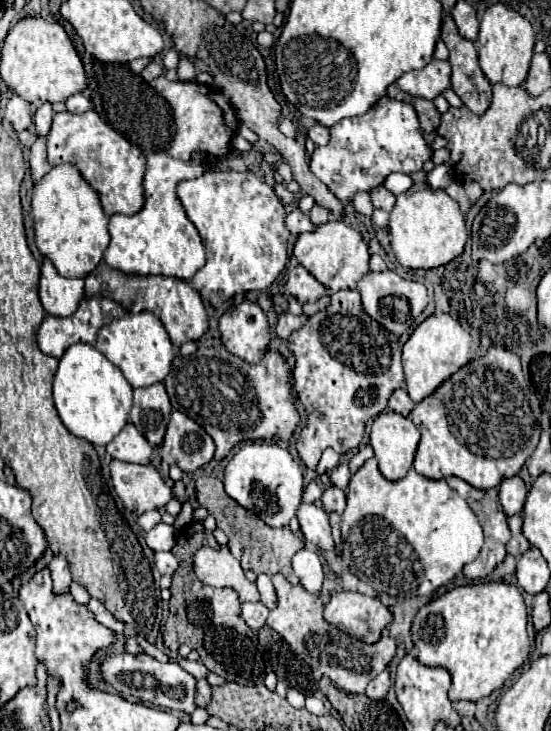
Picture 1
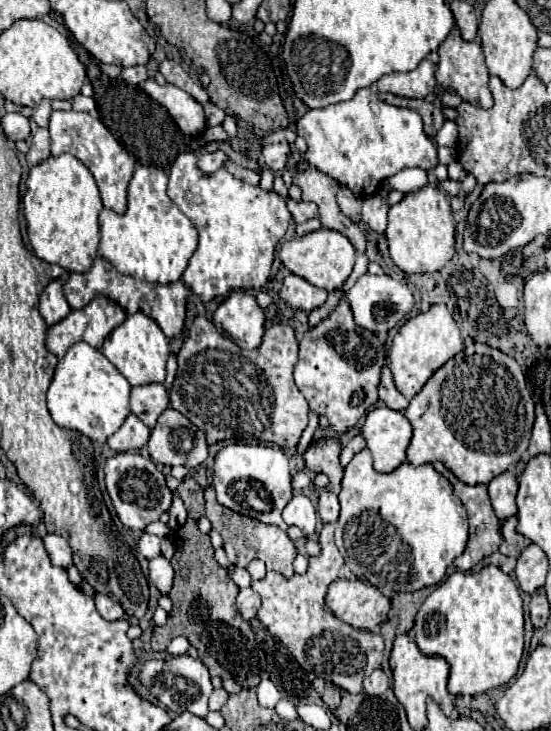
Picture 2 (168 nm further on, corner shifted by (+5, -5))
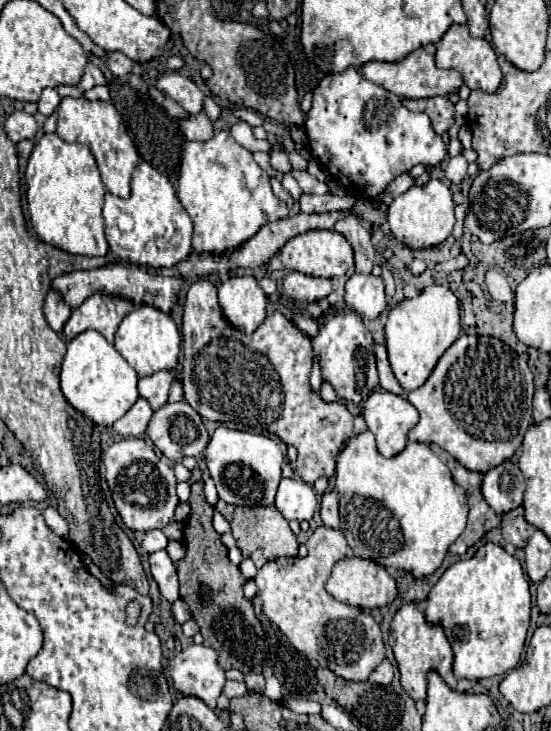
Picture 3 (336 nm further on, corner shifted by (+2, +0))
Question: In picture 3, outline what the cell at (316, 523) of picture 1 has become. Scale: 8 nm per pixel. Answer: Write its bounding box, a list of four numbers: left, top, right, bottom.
[276,478,318,520]

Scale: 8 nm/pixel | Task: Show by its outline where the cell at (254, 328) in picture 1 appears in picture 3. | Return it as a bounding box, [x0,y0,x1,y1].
[218,276,268,334]

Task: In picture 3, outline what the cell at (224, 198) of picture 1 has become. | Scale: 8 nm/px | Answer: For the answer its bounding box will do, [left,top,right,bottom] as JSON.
[176,130,290,256]

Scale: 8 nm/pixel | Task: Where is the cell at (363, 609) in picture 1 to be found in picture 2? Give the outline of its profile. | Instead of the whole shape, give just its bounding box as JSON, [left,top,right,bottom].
[327,579,389,629]

